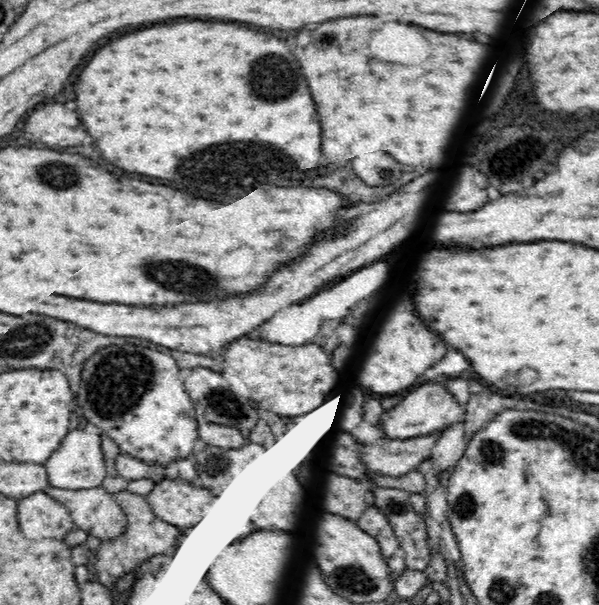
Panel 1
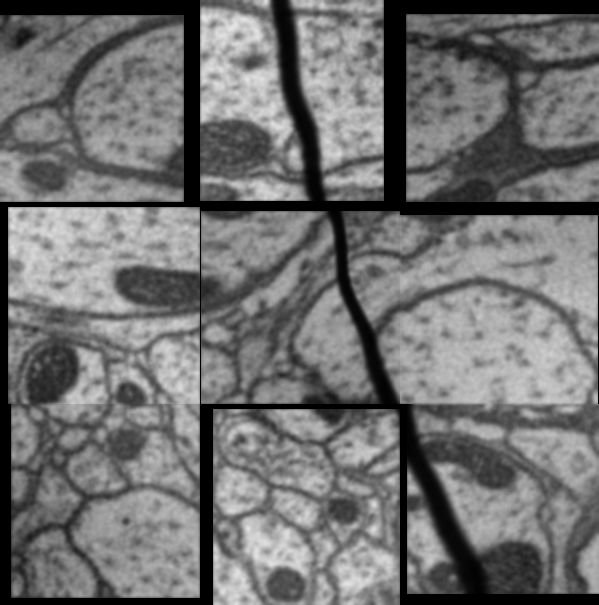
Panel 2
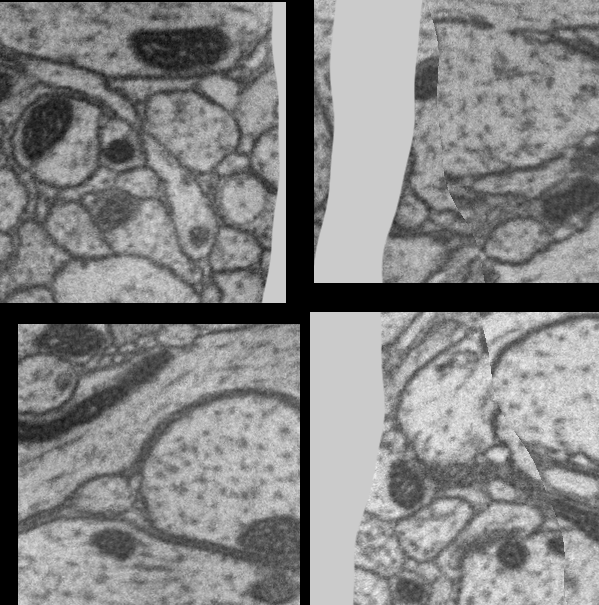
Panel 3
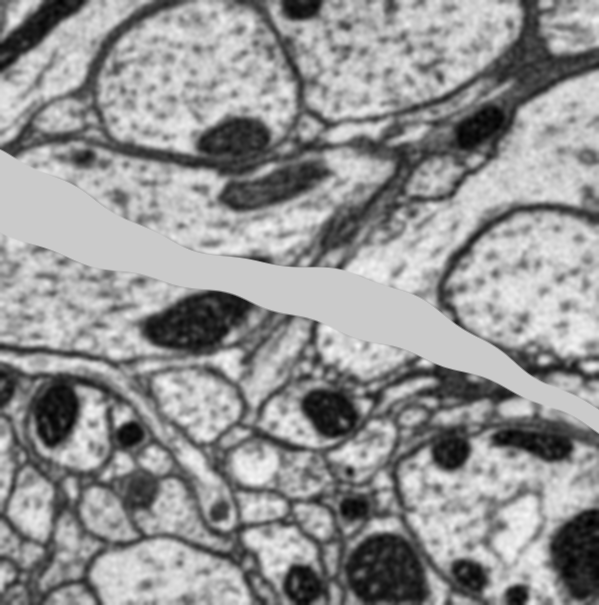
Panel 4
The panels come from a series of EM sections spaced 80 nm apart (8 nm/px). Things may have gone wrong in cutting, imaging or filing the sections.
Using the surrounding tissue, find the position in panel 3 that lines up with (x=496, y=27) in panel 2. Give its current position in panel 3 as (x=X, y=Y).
(x=593, y=30)

